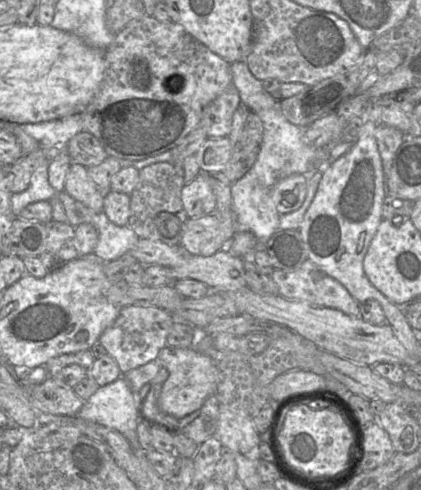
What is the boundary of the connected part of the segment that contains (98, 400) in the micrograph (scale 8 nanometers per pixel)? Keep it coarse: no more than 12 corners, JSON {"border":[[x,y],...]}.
{"border":[[124,376],[101,386],[76,416],[138,447],[141,402]]}

